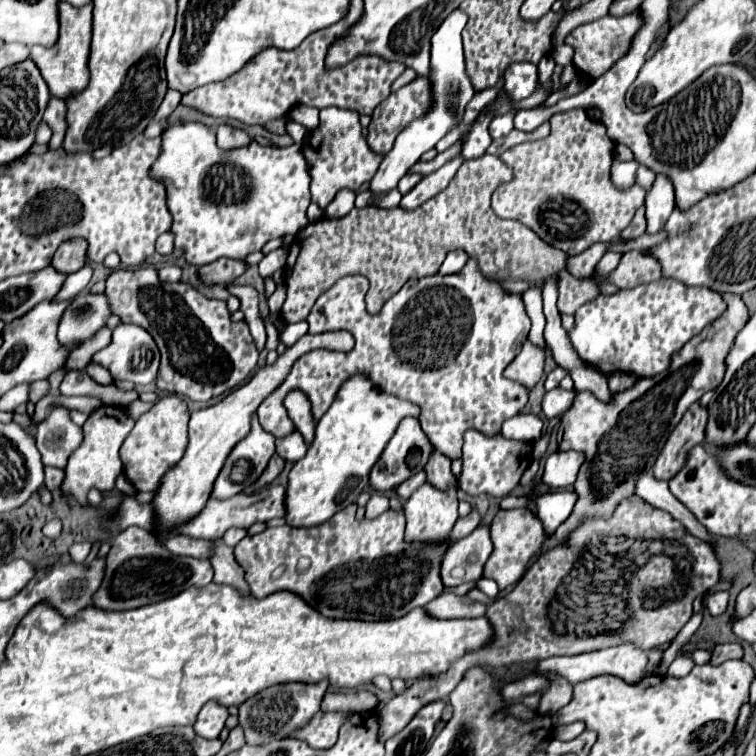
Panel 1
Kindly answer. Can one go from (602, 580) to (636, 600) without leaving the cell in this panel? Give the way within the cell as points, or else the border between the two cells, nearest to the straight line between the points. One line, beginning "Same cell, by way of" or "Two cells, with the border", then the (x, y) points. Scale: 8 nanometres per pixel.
Same cell, by way of (627, 573)

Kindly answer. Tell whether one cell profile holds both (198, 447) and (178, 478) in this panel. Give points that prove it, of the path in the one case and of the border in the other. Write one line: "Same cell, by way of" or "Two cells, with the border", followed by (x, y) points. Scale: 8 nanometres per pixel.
Same cell, by way of (191, 454)

